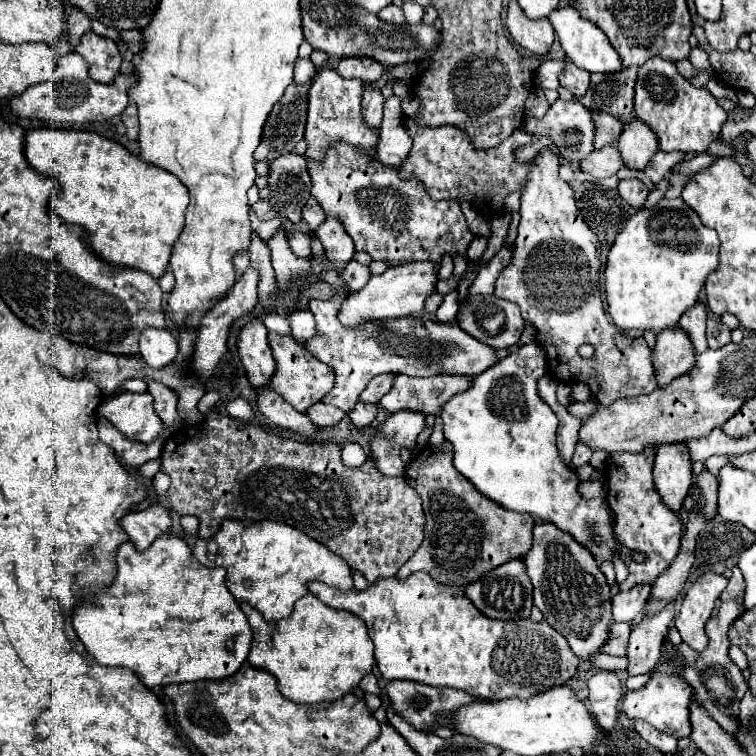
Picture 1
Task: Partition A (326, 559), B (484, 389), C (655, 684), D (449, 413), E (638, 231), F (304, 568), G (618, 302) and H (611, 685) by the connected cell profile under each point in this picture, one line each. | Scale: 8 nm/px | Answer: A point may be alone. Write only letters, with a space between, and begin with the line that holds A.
A F
B D
C
E G
H

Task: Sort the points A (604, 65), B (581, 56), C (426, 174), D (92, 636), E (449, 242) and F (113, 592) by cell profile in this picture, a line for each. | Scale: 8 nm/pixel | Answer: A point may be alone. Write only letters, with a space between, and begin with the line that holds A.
A B
C
D F
E

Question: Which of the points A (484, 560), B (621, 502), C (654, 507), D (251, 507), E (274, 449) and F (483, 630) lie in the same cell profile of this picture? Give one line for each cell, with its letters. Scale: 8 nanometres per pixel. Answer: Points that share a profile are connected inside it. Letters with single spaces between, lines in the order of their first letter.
A
B C
D E
F

